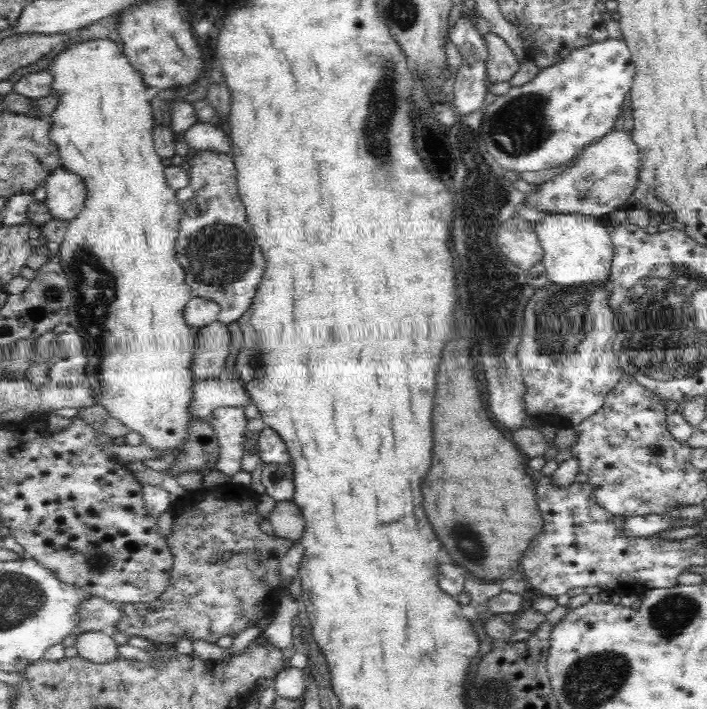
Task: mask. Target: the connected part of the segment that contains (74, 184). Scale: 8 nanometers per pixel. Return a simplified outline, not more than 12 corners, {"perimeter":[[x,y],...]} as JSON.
{"perimeter":[[58,168],[46,179],[54,219],[72,220],[86,202],[80,175]]}

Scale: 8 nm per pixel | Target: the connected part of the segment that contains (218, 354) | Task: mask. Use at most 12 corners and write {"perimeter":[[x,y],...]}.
{"perimeter":[[218,321],[195,343],[196,382],[223,375],[230,330]]}

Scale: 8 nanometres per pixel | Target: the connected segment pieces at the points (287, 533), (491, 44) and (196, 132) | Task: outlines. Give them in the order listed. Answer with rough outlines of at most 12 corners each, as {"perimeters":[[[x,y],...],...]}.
{"perimeters":[[[292,500],[276,501],[266,521],[277,537],[295,542],[305,520]],[[488,32],[486,86],[507,81],[520,66],[500,36]],[[210,122],[184,132],[189,148],[231,152],[230,134]]]}

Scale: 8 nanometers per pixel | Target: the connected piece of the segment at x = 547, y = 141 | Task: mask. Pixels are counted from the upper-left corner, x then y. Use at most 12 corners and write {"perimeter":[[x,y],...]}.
{"perimeter":[[608,37],[484,108],[504,170],[550,170],[614,129],[635,64]]}

